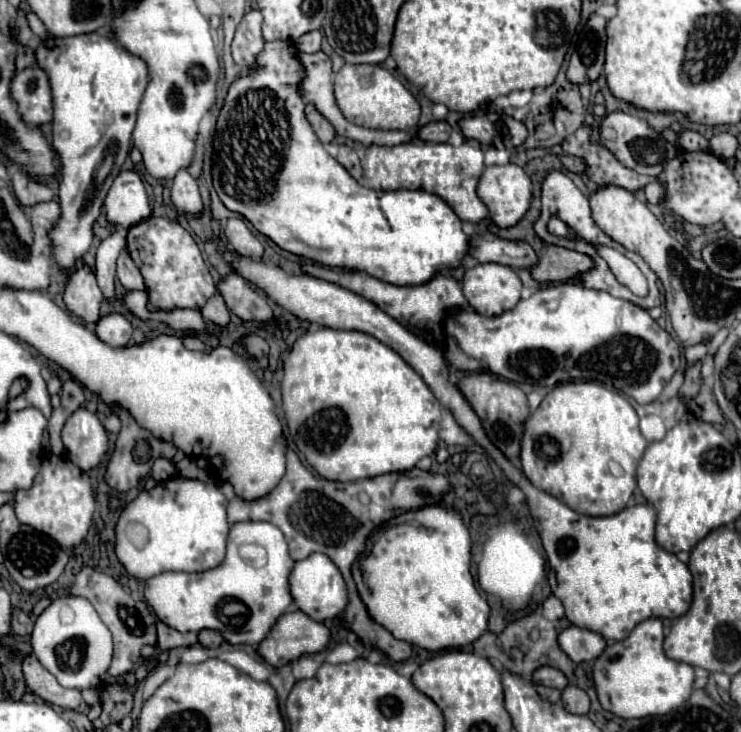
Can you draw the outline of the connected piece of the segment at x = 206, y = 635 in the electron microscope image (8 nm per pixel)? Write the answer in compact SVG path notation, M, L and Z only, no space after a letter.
M201 630L199 632L199 644L205 648L219 648L221 642L223 642L223 638L215 630Z

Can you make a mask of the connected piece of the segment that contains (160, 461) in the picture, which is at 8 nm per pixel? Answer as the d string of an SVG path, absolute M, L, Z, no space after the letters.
M157 458L157 462L153 464L153 470L151 470L151 476L153 476L155 482L163 482L163 480L171 478L175 472L177 472L177 468L175 468L173 460L169 460L169 458Z

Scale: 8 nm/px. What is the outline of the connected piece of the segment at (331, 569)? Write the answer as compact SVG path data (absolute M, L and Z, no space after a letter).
M311 554L309 558L295 562L295 566L289 574L289 592L293 596L295 606L317 622L339 616L347 606L345 580L343 580L341 572L337 570L337 566L325 554Z

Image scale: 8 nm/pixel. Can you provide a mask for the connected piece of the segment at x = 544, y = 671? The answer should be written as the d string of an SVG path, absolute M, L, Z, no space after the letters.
M541 666L533 672L533 682L535 684L543 684L543 686L551 686L551 688L557 688L557 690L563 690L569 680L563 676L563 672L551 668L551 666Z

